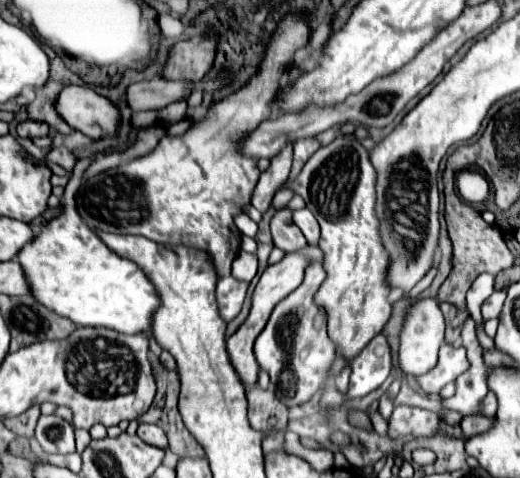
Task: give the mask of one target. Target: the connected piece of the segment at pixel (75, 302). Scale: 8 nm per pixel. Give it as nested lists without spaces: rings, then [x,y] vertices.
[[[97,155],[85,157],[74,167],[71,178],[64,188],[62,201],[67,205],[67,209],[53,221],[45,223],[41,231],[29,241],[19,253],[17,261],[25,273],[25,281],[29,285],[29,293],[33,299],[47,309],[55,311],[61,317],[71,319],[79,327],[109,327],[121,333],[137,333],[137,331],[149,331],[149,319],[153,311],[157,309],[157,295],[153,291],[153,285],[145,279],[139,267],[135,267],[133,261],[123,259],[115,253],[111,253],[105,243],[99,243],[99,237],[85,225],[85,221],[79,219],[79,213],[75,209],[75,197],[81,186],[82,176],[87,167],[95,161]]]

